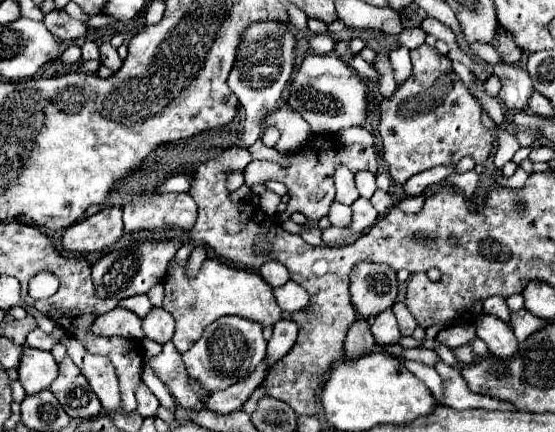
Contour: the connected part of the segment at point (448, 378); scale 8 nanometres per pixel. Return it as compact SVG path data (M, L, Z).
M437 362L435 370L439 372L439 376L443 378L443 386L445 386L445 406L457 408L457 410L465 410L465 408L483 408L483 410L517 410L511 402L505 400L495 400L493 396L485 396L485 394L473 394L465 384L461 372L453 366L447 366L445 362Z

